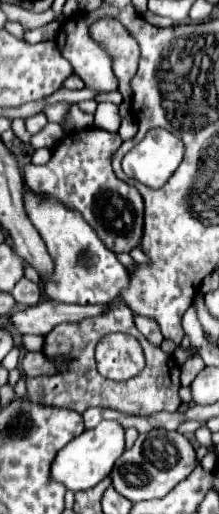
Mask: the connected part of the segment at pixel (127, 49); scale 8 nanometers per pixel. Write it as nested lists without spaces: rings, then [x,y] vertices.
[[[100,19],[92,25],[92,37],[112,55],[112,69],[118,79],[118,89],[124,95],[124,101],[130,101],[132,87],[130,81],[136,75],[138,67],[138,45],[132,37],[118,25],[114,19]]]

